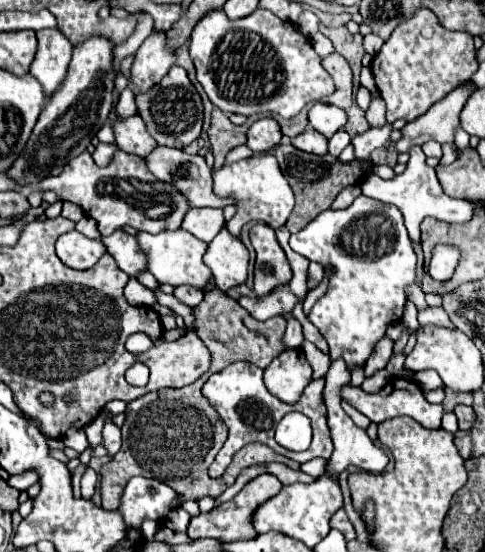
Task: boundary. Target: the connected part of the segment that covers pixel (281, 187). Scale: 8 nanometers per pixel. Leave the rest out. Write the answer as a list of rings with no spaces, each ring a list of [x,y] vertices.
[[[272,154],[252,156],[234,164],[224,164],[220,170],[214,172],[214,194],[236,200],[238,212],[230,222],[226,222],[226,230],[234,236],[240,236],[240,228],[250,220],[266,222],[276,230],[286,224],[294,208],[294,194],[290,190],[290,184],[282,176],[280,166]]]

